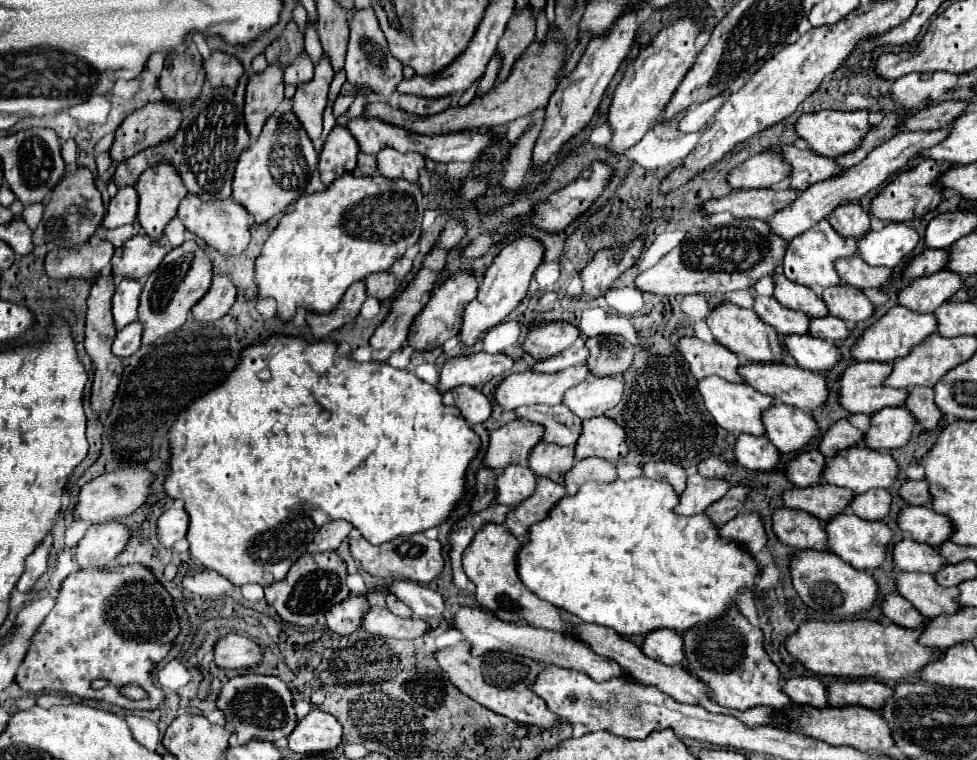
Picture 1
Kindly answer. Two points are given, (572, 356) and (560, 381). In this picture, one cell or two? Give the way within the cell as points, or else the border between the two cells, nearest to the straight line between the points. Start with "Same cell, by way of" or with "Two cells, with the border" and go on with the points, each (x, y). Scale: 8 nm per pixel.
Two cells, with the border (530, 371), (549, 375), (566, 370), (571, 366), (585, 363)

